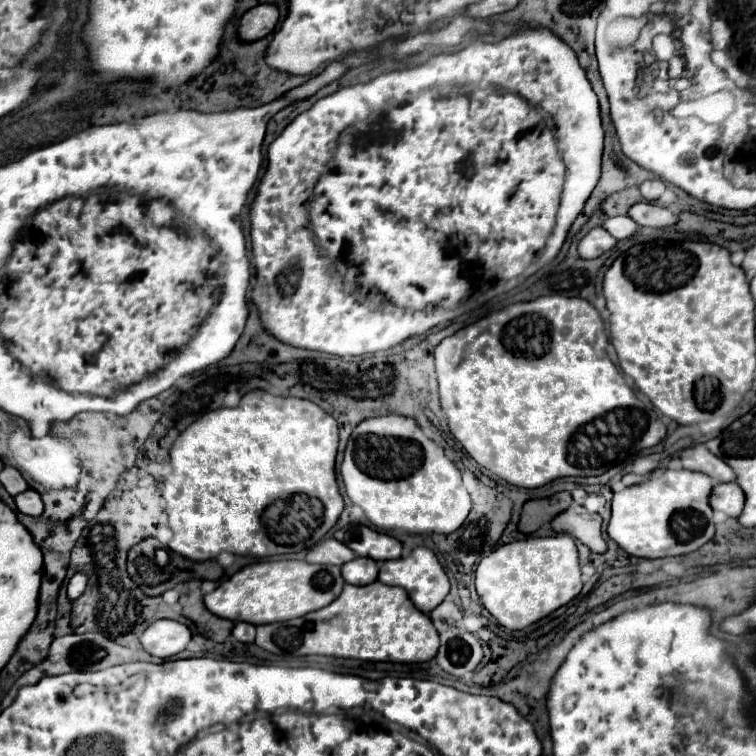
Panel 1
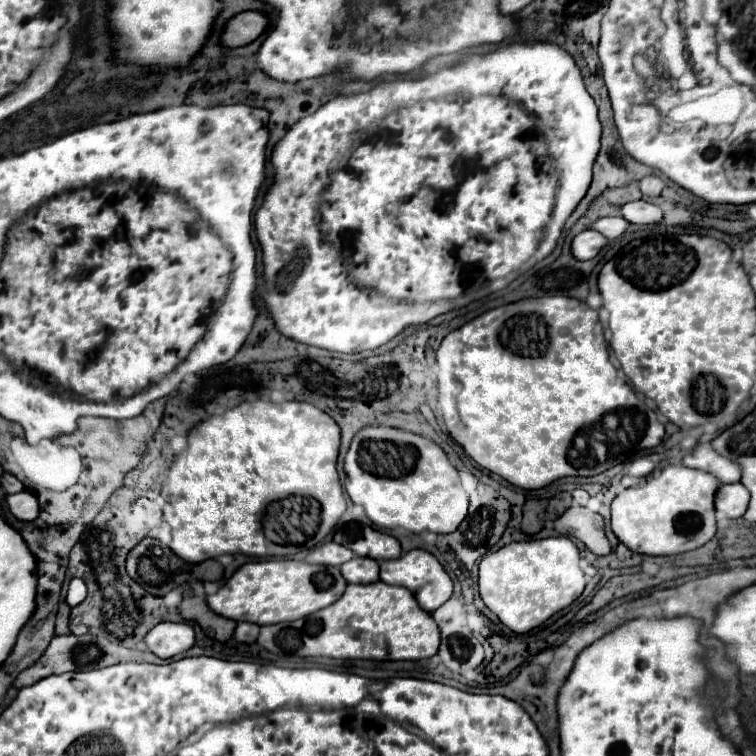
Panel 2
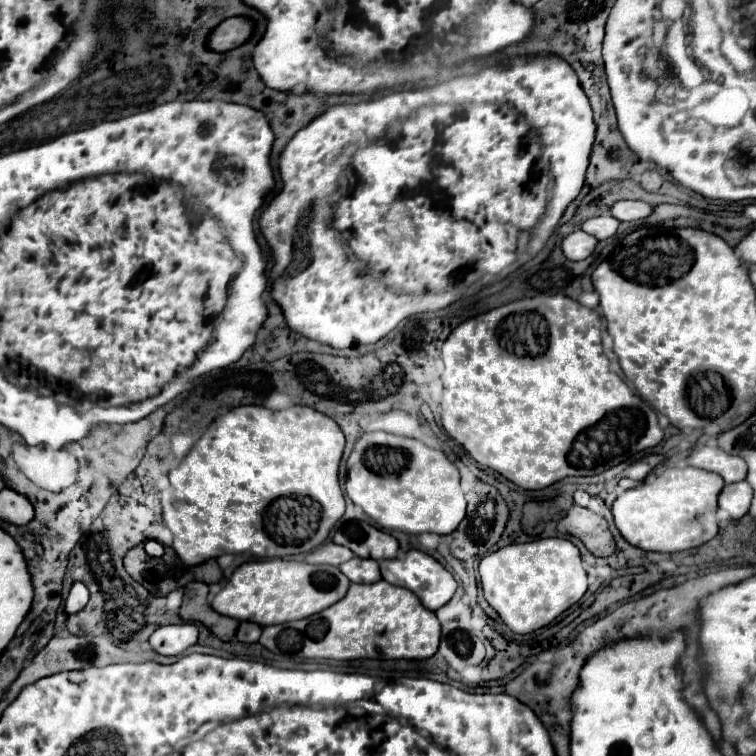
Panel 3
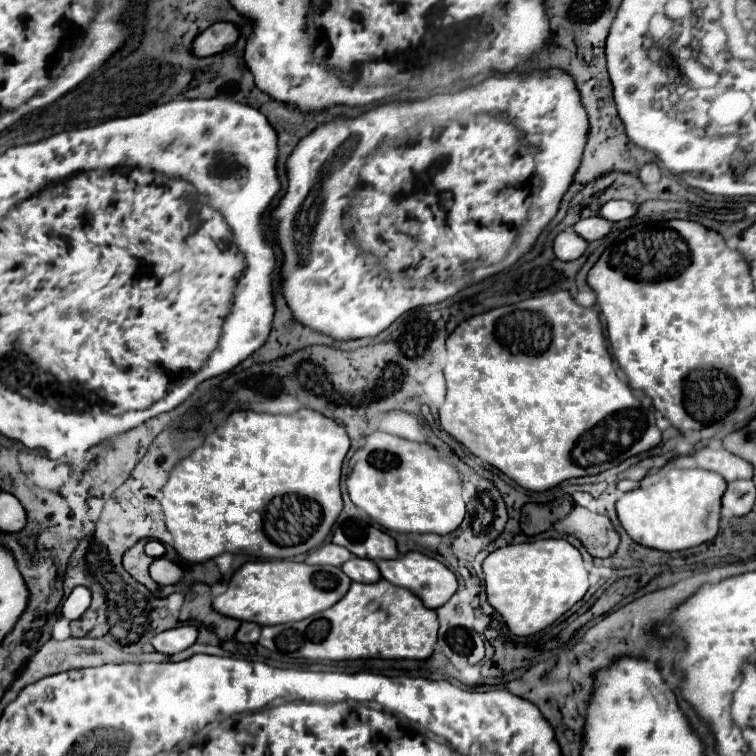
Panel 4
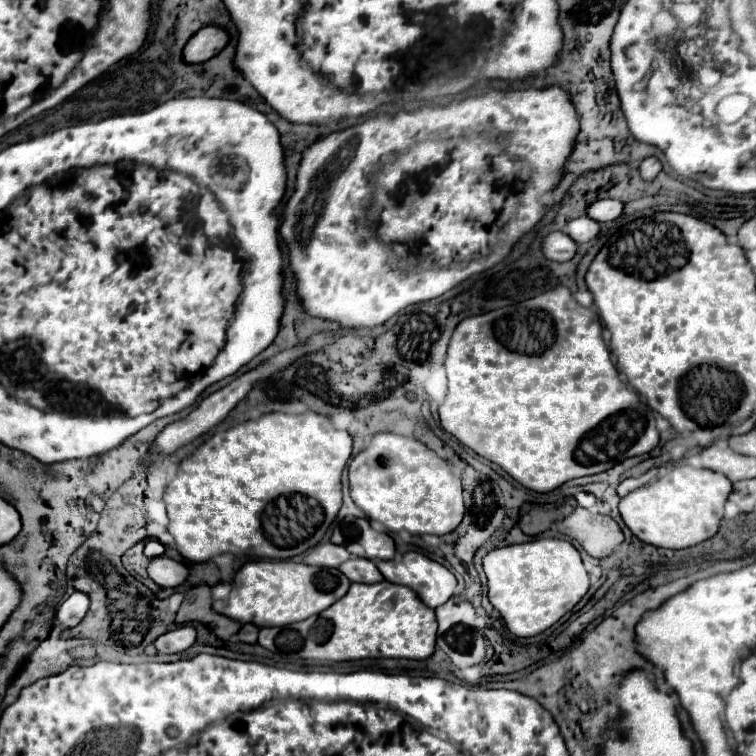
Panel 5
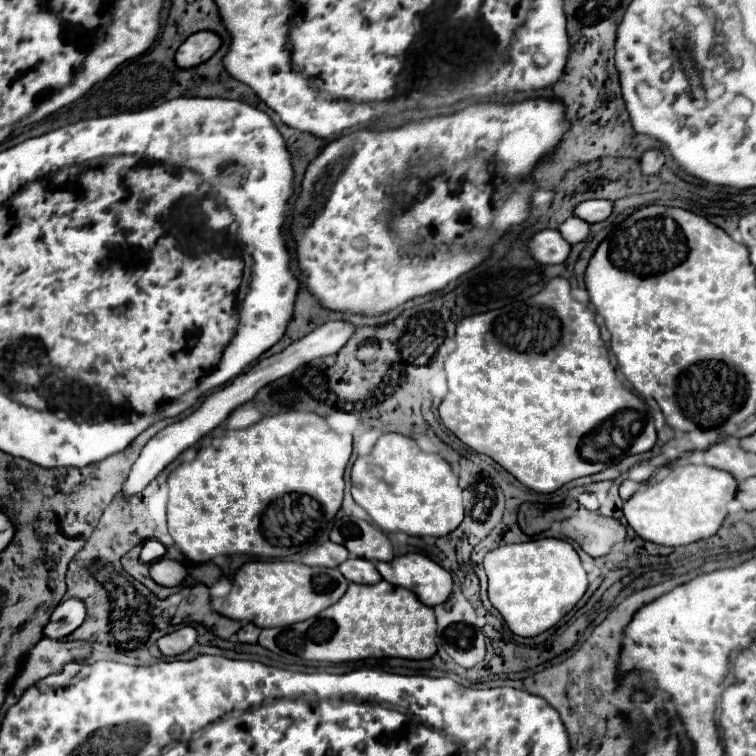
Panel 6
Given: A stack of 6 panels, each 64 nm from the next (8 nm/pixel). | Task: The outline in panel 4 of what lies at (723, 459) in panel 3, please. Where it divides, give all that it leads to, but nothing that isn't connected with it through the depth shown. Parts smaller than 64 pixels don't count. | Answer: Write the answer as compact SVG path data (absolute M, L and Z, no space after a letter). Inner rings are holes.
M702 446L698 452L694 452L694 458L698 462L698 468L722 474L726 478L726 490L728 490L730 482L742 480L742 478L752 478L752 474L754 474L754 466L748 460L734 456L726 448Z

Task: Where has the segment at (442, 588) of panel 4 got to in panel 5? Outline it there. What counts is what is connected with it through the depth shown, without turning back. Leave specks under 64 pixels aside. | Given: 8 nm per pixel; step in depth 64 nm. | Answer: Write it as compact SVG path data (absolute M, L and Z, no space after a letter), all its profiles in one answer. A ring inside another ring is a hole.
M406 552L398 562L374 560L374 564L388 582L412 588L430 608L442 606L456 590L454 574L420 552Z

